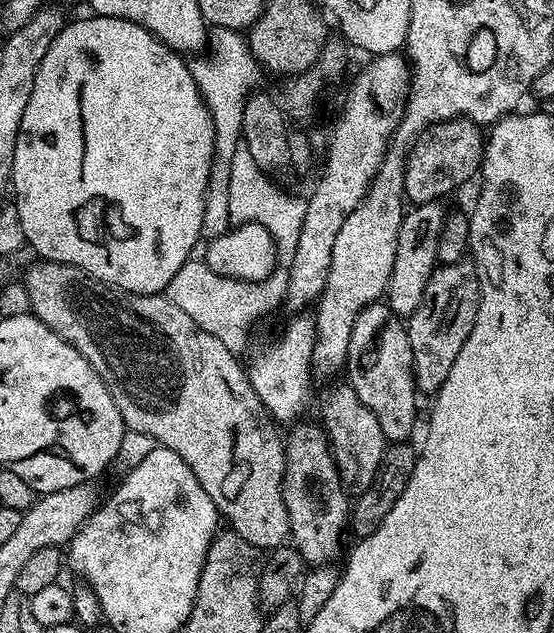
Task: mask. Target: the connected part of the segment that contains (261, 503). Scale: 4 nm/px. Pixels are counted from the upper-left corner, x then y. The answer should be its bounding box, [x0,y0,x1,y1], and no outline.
[23,260,290,552]

